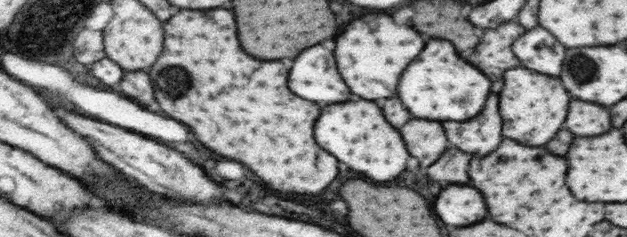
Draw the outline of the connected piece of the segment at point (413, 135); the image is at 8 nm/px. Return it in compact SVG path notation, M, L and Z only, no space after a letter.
M410 119L400 127L400 133L404 133L404 141L408 141L408 153L418 159L420 167L434 163L448 145L442 127L436 121Z

